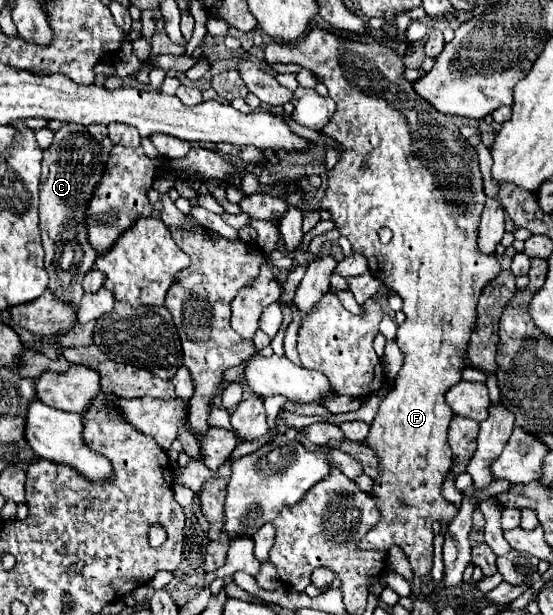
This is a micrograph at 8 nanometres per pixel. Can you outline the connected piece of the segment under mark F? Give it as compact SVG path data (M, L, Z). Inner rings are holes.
M313 28L303 44L287 48L287 44L265 46L267 64L301 64L311 70L337 102L337 110L323 128L339 144L345 146L341 160L333 166L327 178L327 190L321 198L321 208L331 212L341 236L345 236L353 252L369 260L371 274L403 298L405 322L397 328L397 344L405 354L405 364L395 378L393 390L381 400L379 412L371 422L371 430L363 440L377 456L379 476L373 480L373 502L379 508L379 522L361 538L359 549L387 552L389 546L399 546L411 562L413 574L429 574L433 564L433 522L453 522L457 506L443 498L441 484L451 470L453 458L447 442L453 410L445 402L445 392L463 380L465 354L471 334L477 324L477 300L483 288L501 272L497 254L483 254L477 246L479 220L485 206L483 176L479 170L477 150L461 136L459 126L435 112L431 104L415 94L411 82L403 78L401 58L373 42L353 42L331 32ZM387 226L393 232L389 244L381 244L377 230Z

